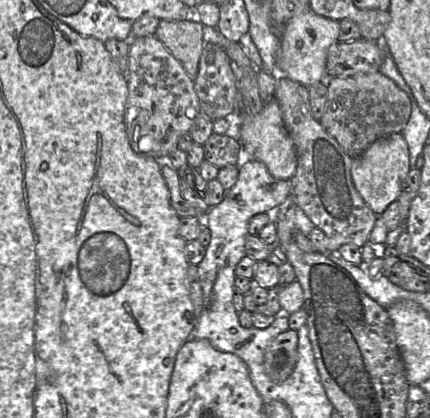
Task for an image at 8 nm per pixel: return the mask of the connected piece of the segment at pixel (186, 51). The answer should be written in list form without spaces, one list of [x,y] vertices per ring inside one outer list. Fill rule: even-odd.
[[[193,11],[192,19],[160,20],[155,32],[156,37],[182,64],[193,82],[197,77],[204,45],[203,28]]]

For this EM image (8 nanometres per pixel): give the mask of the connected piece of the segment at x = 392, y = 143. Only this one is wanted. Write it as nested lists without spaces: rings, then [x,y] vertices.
[[[400,132],[377,139],[362,155],[353,158],[351,176],[363,200],[375,214],[381,216],[390,203],[398,200],[409,170],[408,144]]]

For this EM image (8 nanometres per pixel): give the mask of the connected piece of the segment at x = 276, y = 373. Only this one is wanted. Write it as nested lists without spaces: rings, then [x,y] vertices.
[[[288,329],[278,334],[267,346],[264,354],[265,371],[274,382],[286,380],[298,357],[298,333]]]

